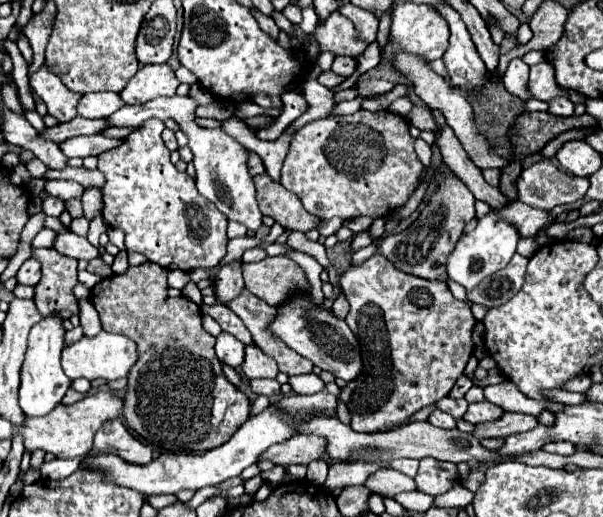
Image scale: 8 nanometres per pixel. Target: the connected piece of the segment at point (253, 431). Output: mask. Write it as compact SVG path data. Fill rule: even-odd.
M269 406L265 408L259 416L249 418L233 436L229 442L225 442L223 446L217 446L213 450L207 450L203 454L181 454L181 452L165 452L159 458L151 460L149 464L131 464L125 462L121 456L111 454L111 452L95 452L91 456L85 456L81 462L81 470L87 472L95 472L99 474L105 482L117 484L117 486L127 486L133 488L137 492L141 492L143 496L151 496L151 494L177 494L181 490L197 490L203 486L213 486L219 484L227 478L239 476L247 466L255 464L259 454L265 452L271 444L277 444L281 440L287 440L295 434L293 424L285 422L279 412Z

